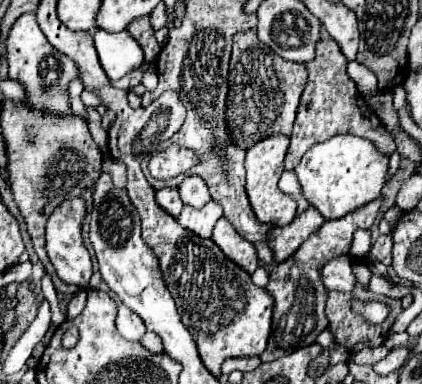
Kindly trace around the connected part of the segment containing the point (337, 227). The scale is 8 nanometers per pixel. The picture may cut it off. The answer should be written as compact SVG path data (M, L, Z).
M381 198L369 202L369 206L363 206L361 210L353 210L353 214L347 214L345 218L327 220L321 226L321 230L313 232L291 258L277 264L269 272L269 284L265 286L265 290L271 294L275 304L273 304L273 330L269 336L269 344L265 352L259 356L263 362L277 360L285 354L291 354L293 350L313 344L315 338L327 328L325 302L329 292L321 282L321 266L325 266L325 262L337 256L349 254L349 248L353 244L353 232L359 228L371 228L379 212L379 206L381 206Z

